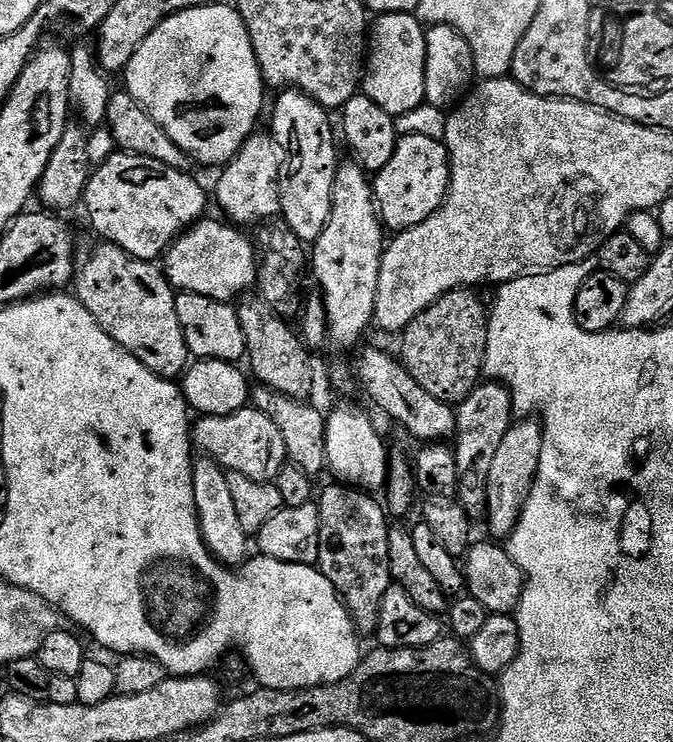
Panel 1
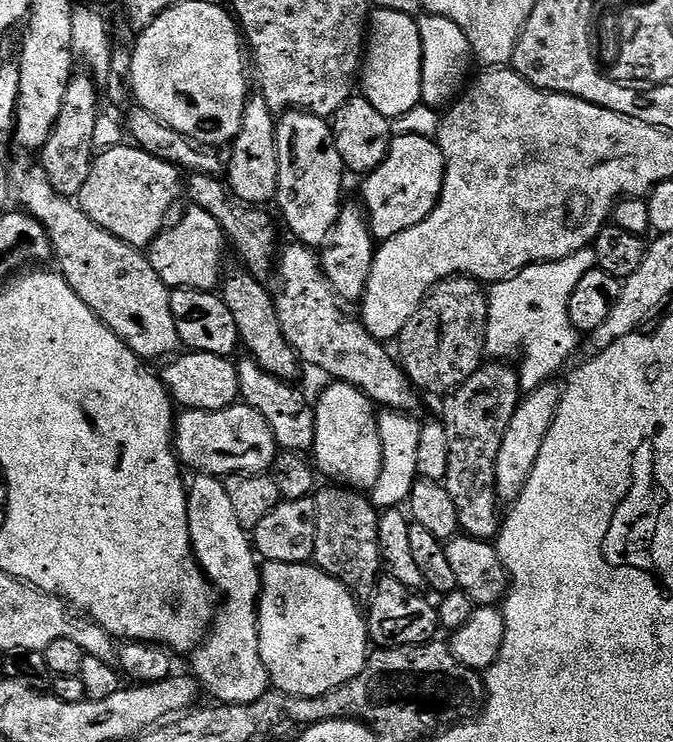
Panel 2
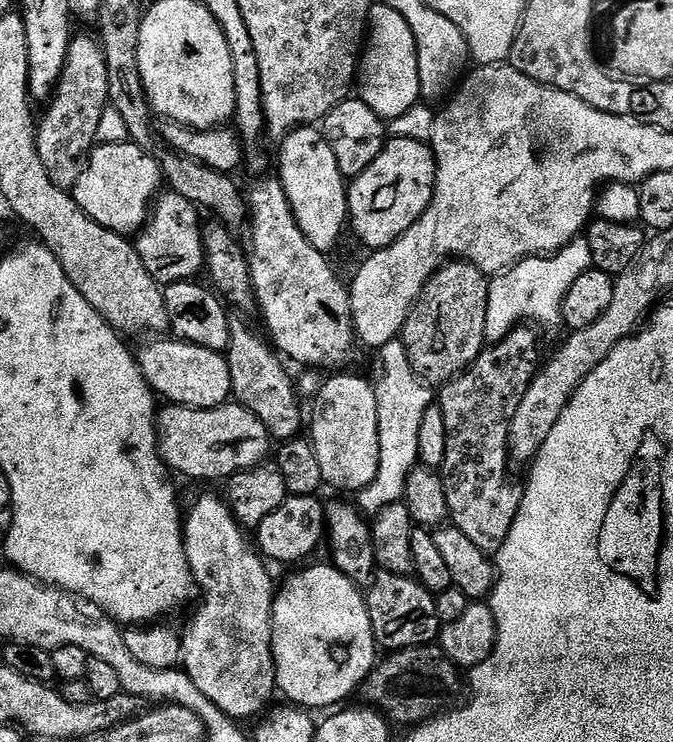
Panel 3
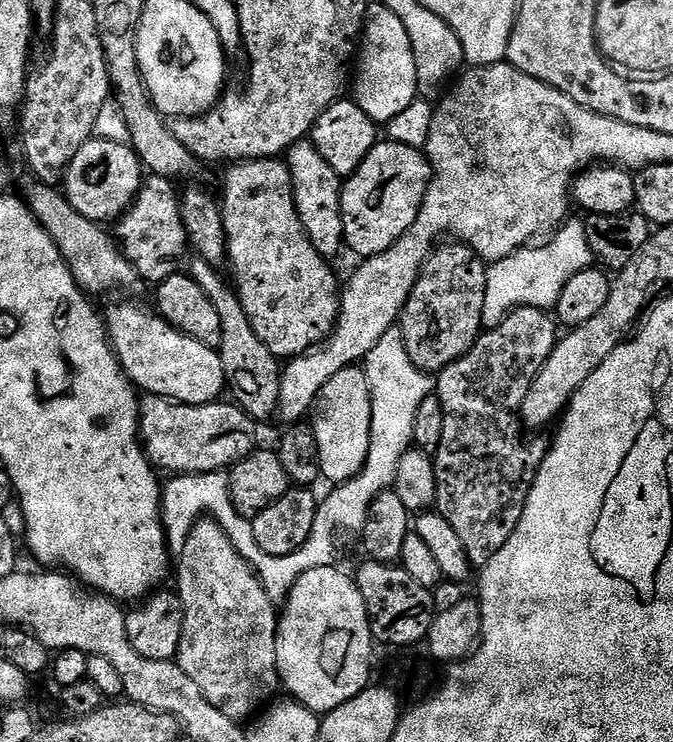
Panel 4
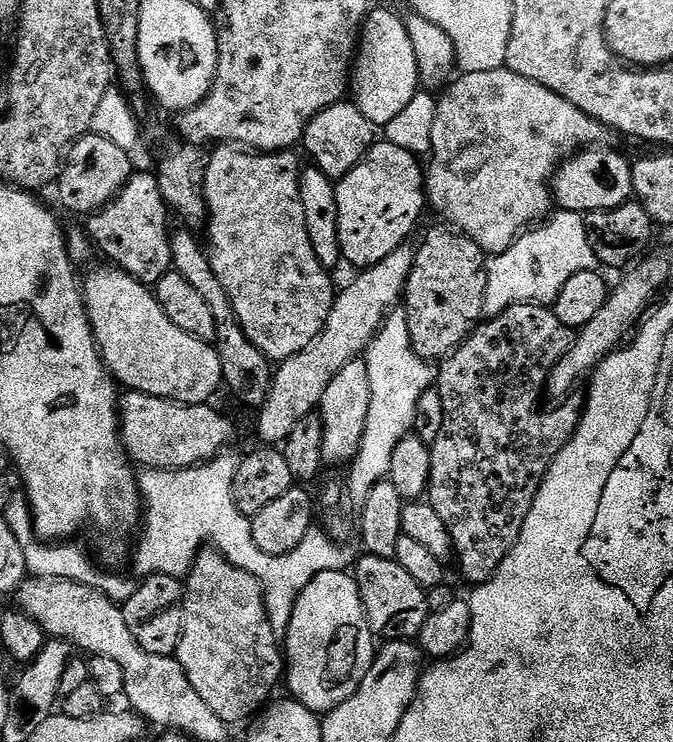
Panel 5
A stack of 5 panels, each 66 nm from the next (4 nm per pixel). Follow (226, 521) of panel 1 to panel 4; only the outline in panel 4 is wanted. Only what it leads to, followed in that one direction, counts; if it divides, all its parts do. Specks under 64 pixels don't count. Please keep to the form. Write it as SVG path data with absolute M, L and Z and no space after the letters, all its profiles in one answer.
M211 518L197 520L189 530L186 546L178 554L178 560L180 565L177 568L175 565L174 568L174 588L179 595L180 605L184 607L182 642L178 657L180 668L194 681L194 686L202 690L210 706L226 714L226 718L237 722L247 721L255 717L277 695L276 688L278 692L281 687L276 649L277 605L270 594L266 594L264 583L248 565L246 558L238 554L234 542L230 542L222 526Z

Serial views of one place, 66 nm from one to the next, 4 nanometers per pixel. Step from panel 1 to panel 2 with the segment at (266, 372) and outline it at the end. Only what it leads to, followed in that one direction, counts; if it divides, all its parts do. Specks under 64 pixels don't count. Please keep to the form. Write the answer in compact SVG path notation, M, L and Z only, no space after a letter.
M239 270L231 276L225 275L222 280L222 299L226 302L226 310L234 314L234 326L238 326L240 342L251 359L254 359L270 374L274 374L279 380L295 381L296 375L302 369L302 361L294 346L286 342L286 334L282 334L282 326L278 322L276 313L276 301L273 293L268 292L261 281L255 280L252 273L247 270Z

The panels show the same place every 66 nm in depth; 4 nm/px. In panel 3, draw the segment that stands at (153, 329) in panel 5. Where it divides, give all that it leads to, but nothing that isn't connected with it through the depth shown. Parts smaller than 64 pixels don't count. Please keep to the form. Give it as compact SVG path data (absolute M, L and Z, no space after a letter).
M152 338L141 352L138 352L140 369L146 382L152 387L157 397L163 398L168 404L181 404L187 408L217 408L219 404L229 403L232 396L232 383L230 382L230 366L221 353L206 350L202 346L186 344L182 340L167 338Z

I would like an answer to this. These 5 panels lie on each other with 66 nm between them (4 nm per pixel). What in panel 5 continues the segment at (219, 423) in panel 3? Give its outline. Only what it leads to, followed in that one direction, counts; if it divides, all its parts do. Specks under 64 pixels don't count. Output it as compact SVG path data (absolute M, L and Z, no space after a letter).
M134 391L127 395L118 404L120 442L133 465L144 470L194 468L231 449L228 447L236 436L236 428L211 403L180 404Z

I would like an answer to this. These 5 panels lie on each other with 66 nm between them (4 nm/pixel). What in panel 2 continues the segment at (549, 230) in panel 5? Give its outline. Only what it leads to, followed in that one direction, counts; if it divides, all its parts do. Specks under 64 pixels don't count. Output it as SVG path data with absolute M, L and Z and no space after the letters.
M592 248L578 250L578 254L570 254L570 258L562 258L545 264L532 264L517 272L515 276L509 276L506 280L497 280L487 289L488 294L488 342L486 352L493 361L508 362L520 352L521 360L518 363L520 373L520 387L524 390L537 388L540 384L551 381L552 376L572 355L576 347L582 344L581 333L570 322L568 303L570 294L574 294L574 286L582 279L591 268L596 267L596 254Z

